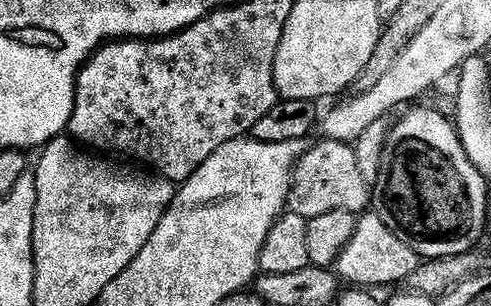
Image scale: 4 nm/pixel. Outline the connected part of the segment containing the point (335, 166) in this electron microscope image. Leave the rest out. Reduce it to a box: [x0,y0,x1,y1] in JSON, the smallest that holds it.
[287,138,373,221]

